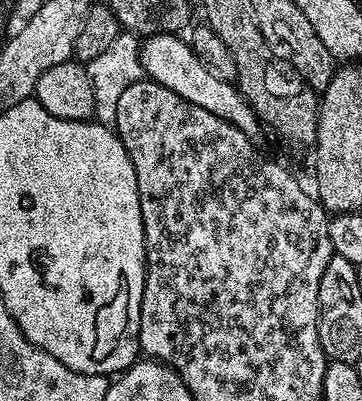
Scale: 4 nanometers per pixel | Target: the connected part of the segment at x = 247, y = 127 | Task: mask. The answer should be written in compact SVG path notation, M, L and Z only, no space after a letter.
M151 33L142 40L139 53L143 63L143 74L154 83L165 85L165 89L173 89L177 97L185 97L185 101L193 101L193 105L201 105L201 109L209 109L217 117L232 123L245 134L258 136L261 120L254 109L247 104L247 99L240 93L234 82L215 74L196 57L186 38L175 33Z

